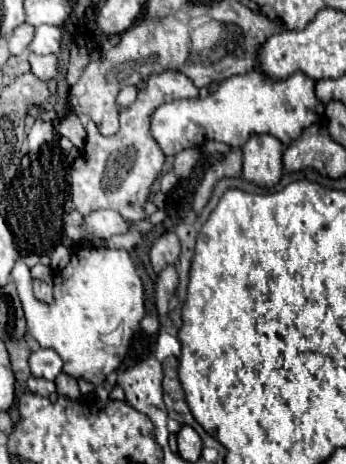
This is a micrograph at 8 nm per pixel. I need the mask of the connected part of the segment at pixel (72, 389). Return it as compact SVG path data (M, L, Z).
M61 373L55 380L58 395L66 396L71 400L78 400L81 397L77 380L65 373Z

